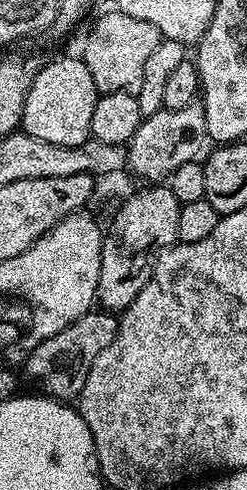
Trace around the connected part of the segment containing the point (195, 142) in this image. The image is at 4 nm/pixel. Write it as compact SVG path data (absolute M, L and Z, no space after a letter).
M199 101L186 104L186 108L159 110L141 121L138 132L134 132L128 142L128 166L146 182L156 184L170 178L182 164L197 161L201 157L199 154L205 153L204 145L209 145L209 142L206 116Z

